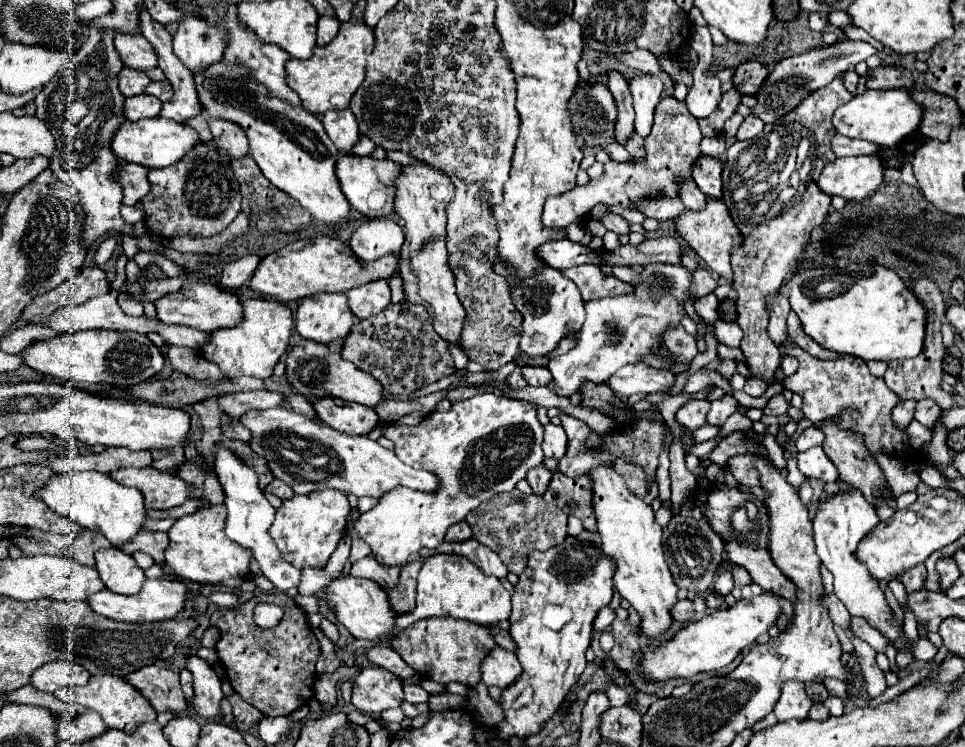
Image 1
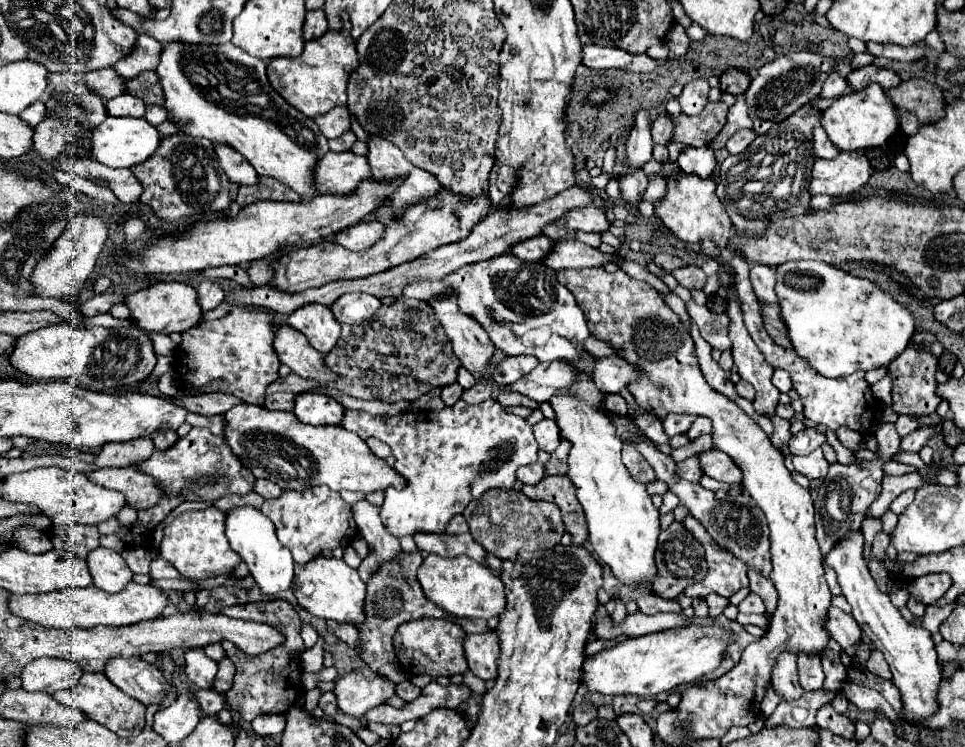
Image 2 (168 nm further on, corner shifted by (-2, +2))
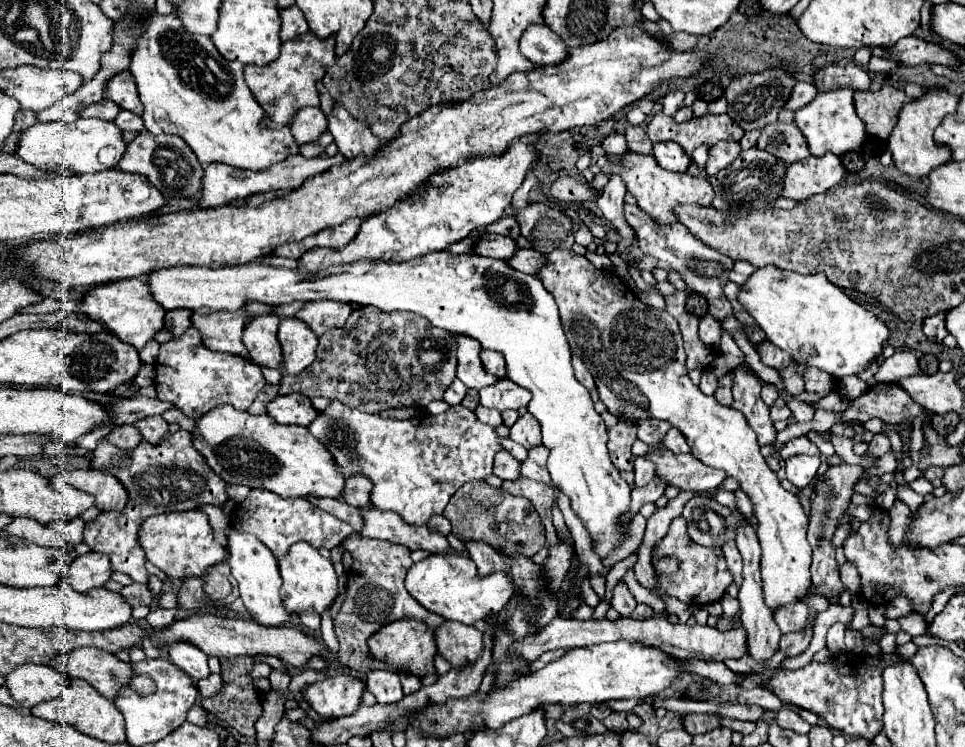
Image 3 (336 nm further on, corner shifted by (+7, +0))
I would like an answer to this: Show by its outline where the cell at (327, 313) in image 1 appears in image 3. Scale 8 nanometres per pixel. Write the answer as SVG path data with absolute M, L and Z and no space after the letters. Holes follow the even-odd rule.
M296 316L282 318L278 338L284 350L284 370L288 374L302 372L316 358L318 336L314 336L304 320L298 320Z

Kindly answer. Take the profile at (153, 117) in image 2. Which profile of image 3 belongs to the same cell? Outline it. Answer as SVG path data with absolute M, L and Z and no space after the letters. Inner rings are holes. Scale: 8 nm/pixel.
M122 110L116 118L114 118L114 124L118 124L122 130L136 130L136 132L142 132L142 116L134 114L134 112L126 112Z

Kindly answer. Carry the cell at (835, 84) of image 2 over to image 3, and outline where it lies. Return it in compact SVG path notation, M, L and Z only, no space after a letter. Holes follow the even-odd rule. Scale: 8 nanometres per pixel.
M798 82L794 86L794 92L792 92L786 108L790 108L790 110L804 108L806 104L810 104L810 100L814 100L816 94L818 94L818 88L814 88L814 82Z

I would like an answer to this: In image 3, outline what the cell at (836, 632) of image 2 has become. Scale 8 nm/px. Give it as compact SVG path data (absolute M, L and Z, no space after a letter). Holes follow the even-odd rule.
M796 602L796 604L788 604L776 610L774 616L778 628L786 634L786 632L802 632L808 624L816 624L816 616L810 620L810 608L804 602Z

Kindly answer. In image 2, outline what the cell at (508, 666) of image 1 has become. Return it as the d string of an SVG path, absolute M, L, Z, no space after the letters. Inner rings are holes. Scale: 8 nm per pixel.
M495 632L467 634L463 640L467 666L481 680L493 680L497 674L497 656L499 656L497 642L499 640Z

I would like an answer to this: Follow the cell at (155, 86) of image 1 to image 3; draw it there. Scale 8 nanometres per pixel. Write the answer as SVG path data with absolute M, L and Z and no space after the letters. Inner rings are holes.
M128 70L122 72L122 74L116 74L108 82L106 98L112 100L112 102L116 102L124 110L130 110L134 114L142 114L142 102L138 100L138 90L136 90L134 78L130 76Z

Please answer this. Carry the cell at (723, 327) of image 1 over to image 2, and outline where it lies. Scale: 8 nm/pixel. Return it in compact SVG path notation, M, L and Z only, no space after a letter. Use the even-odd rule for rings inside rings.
M693 300L685 304L689 316L697 322L701 336L717 350L729 350L731 340L727 336L729 330L729 316L727 314L715 314L705 306L697 306Z

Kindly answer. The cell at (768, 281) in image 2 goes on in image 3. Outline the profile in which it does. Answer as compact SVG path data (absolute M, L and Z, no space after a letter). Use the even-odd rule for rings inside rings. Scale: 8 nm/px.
M736 262L732 272L730 272L730 280L736 284L746 284L746 280L756 272L756 268L748 262Z

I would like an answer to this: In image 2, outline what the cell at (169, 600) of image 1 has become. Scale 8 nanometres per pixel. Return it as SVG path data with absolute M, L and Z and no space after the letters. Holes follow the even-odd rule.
M127 584L117 594L107 594L95 586L87 588L63 588L47 594L9 594L9 612L49 628L77 628L89 630L99 624L103 626L129 626L141 620L161 616L161 610L167 606L167 596L163 590L149 584Z

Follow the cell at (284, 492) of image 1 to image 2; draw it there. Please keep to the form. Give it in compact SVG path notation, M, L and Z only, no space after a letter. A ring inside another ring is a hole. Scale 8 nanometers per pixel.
M257 480L255 486L253 486L253 492L257 492L259 496L263 498L277 498L283 490L279 486L275 486L273 482L267 482L267 480Z

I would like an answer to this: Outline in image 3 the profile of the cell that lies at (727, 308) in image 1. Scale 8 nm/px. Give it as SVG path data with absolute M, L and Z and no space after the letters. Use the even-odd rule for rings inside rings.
M690 294L688 296L688 302L686 302L686 308L694 314L694 316L704 316L708 312L708 302L704 296L698 296L698 294Z

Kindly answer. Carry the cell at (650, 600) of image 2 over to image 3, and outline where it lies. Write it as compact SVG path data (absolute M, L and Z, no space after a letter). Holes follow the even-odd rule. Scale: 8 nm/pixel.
M618 582L618 586L614 588L612 608L616 608L616 610L620 612L620 616L630 616L636 606L638 606L638 602L634 600L634 596L632 596L630 590L626 588L626 584L624 584L624 582Z

